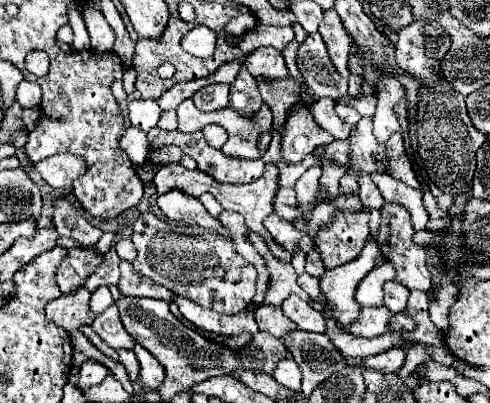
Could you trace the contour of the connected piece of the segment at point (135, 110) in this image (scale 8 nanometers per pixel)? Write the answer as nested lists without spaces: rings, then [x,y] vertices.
[[[133,99],[127,103],[129,109],[129,121],[133,127],[141,129],[141,131],[149,131],[157,125],[159,115],[161,115],[161,107],[157,105],[157,101],[151,99]]]

